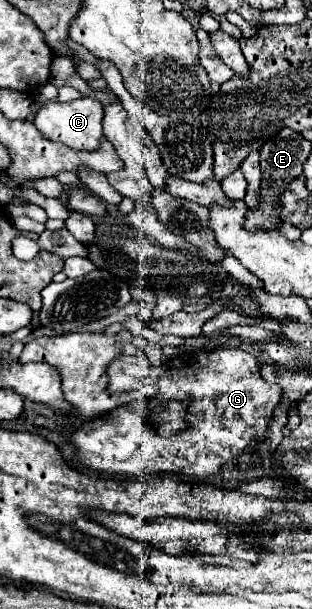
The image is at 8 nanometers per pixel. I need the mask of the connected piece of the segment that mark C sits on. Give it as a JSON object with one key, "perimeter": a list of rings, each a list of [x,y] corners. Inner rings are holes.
{"perimeter":[[[79,98],[75,102],[47,102],[39,108],[39,112],[35,114],[35,128],[53,142],[65,144],[67,148],[73,150],[97,150],[99,148],[99,140],[103,136],[103,128],[101,128],[101,120],[103,120],[103,106],[93,100],[93,98]]]}

